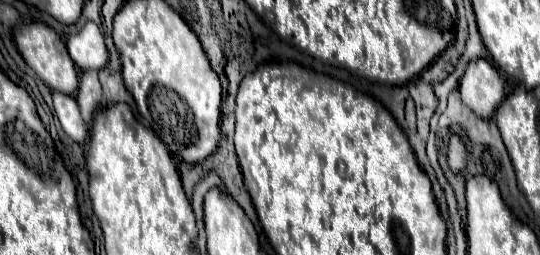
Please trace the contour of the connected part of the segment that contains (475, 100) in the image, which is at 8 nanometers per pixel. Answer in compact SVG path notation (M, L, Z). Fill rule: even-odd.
M481 57L473 59L467 65L459 81L459 91L463 103L483 119L493 117L495 109L499 107L505 95L499 71L493 67L493 63Z

